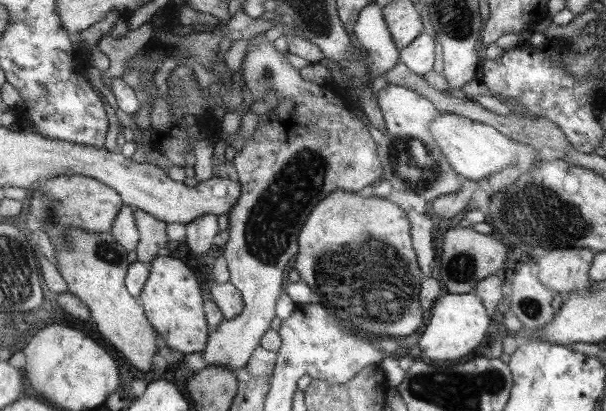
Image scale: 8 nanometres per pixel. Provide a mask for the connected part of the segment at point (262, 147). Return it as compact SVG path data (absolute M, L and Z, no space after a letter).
M263 33L248 39L243 65L244 84L253 100L262 101L267 97L267 91L273 91L277 104L268 113L256 116L257 122L252 136L235 152L232 161L241 192L227 213L228 239L223 245L221 255L229 271L229 282L242 295L243 310L235 318L223 319L212 335L208 336L208 343L204 351L201 351L208 366L222 366L232 371L247 365L248 358L269 328L270 321L275 316L275 301L282 289L284 267L290 265L288 261L298 253L298 231L315 205L334 190L342 188L358 192L362 187L374 185L383 175L379 153L376 153L376 145L370 139L364 123L354 115L354 111L348 107L348 103L344 103L344 99L336 93L334 87L304 81L283 54L274 50L272 42L264 40Z

